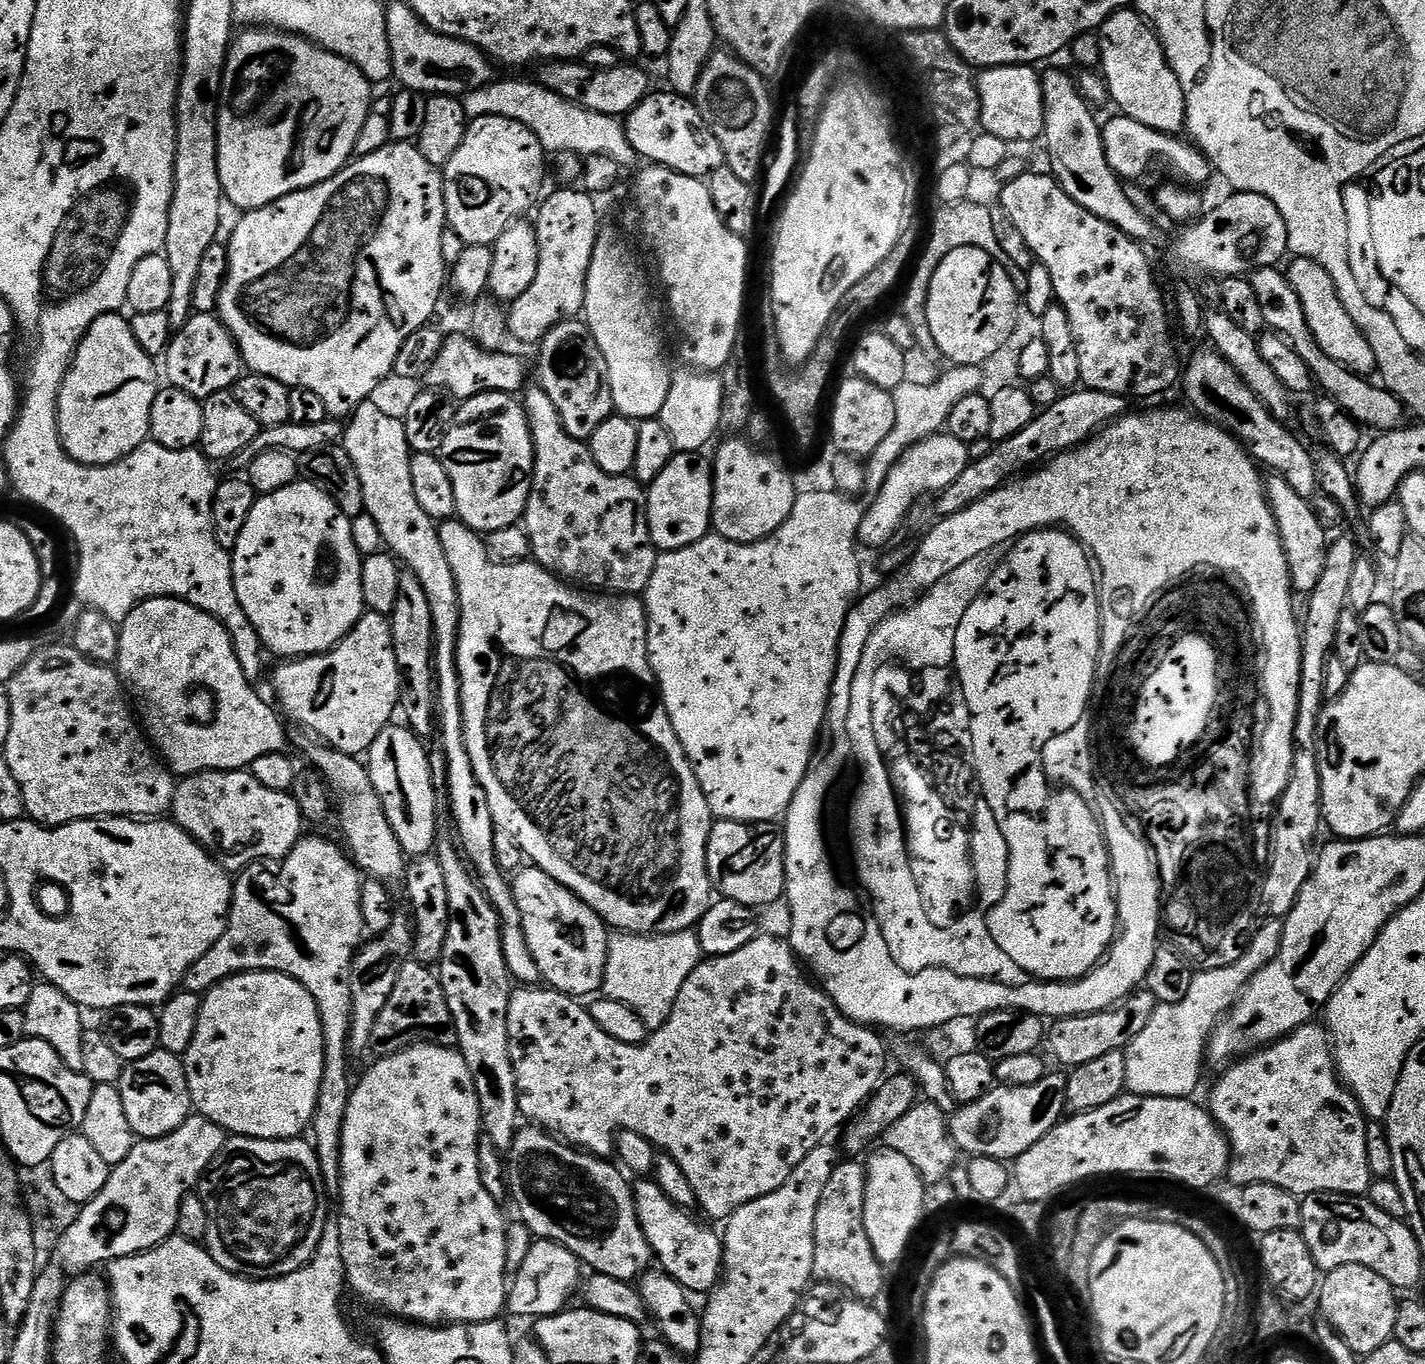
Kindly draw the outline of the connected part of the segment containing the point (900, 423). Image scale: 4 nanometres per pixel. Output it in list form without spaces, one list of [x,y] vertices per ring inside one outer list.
[[[958,364],[948,366],[941,376],[939,373],[930,382],[930,386],[918,386],[915,382],[904,382],[898,385],[891,392],[894,398],[894,430],[886,434],[878,450],[874,450],[874,454],[867,461],[865,489],[879,489],[886,481],[890,470],[894,469],[895,464],[908,450],[916,443],[939,433],[947,425],[953,406],[962,402],[962,398],[970,398],[970,394],[980,392],[983,377],[984,370],[981,365]]]

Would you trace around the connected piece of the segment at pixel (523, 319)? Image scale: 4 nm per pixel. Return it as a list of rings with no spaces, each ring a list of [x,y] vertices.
[[[576,186],[561,187],[561,192],[552,192],[543,197],[535,213],[534,227],[540,235],[540,261],[538,278],[518,299],[511,301],[508,312],[508,330],[513,341],[539,345],[544,336],[563,320],[581,315],[586,298],[586,278],[594,254],[596,238],[602,231],[596,204],[589,193]]]

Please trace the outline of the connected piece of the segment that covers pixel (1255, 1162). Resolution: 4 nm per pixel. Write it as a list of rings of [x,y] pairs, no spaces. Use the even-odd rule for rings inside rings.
[[[1316,1022],[1303,1024],[1289,1036],[1237,1059],[1221,1072],[1224,1073],[1217,1078],[1206,1107],[1228,1140],[1227,1179],[1232,1179],[1236,1186],[1282,1186],[1282,1190],[1290,1190],[1290,1194],[1301,1198],[1323,1192],[1343,1196],[1364,1196],[1367,1193],[1374,1179],[1366,1162],[1368,1124],[1360,1104],[1336,1071],[1327,1028]]]

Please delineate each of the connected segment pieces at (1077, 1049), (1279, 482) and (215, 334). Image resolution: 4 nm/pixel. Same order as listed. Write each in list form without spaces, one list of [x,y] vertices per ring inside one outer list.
[[[1137,990],[1127,996],[1121,1004],[1107,1008],[1104,1012],[1095,1012],[1089,1016],[1066,1016],[1051,1025],[1046,1036],[1047,1047],[1052,1047],[1056,1060],[1071,1070],[1086,1062],[1094,1062],[1094,1058],[1106,1058],[1106,1054],[1123,1052],[1130,1041],[1138,1038],[1138,1034],[1150,1023],[1156,1009],[1154,994],[1147,990]]]
[[[1275,474],[1269,475],[1266,480],[1266,495],[1270,510],[1276,519],[1278,534],[1282,538],[1293,589],[1301,594],[1312,592],[1314,586],[1318,586],[1318,578],[1322,578],[1322,570],[1326,570],[1330,536],[1324,533],[1324,524],[1316,517],[1310,500],[1298,494],[1294,486],[1289,486],[1286,478]]]
[[[193,314],[188,321],[173,335],[168,343],[168,350],[162,357],[162,372],[168,375],[167,383],[171,387],[190,394],[195,400],[203,402],[210,394],[227,392],[242,375],[242,361],[236,340],[228,332],[228,327],[221,322],[216,314]]]

